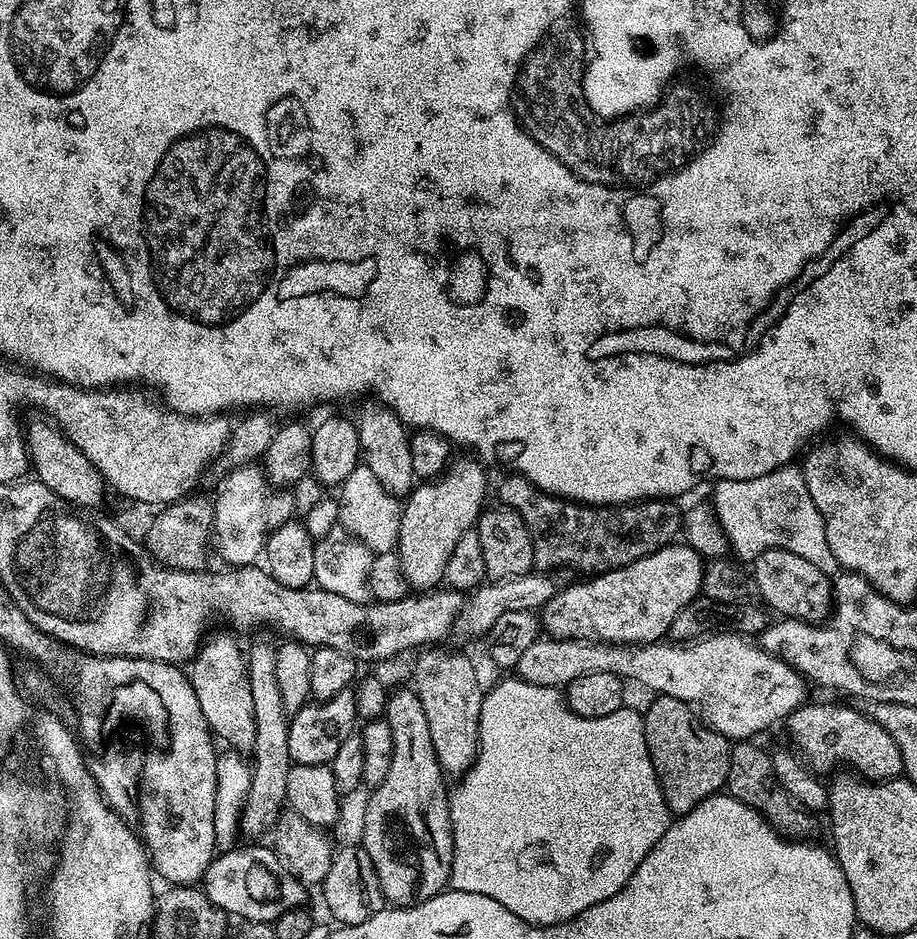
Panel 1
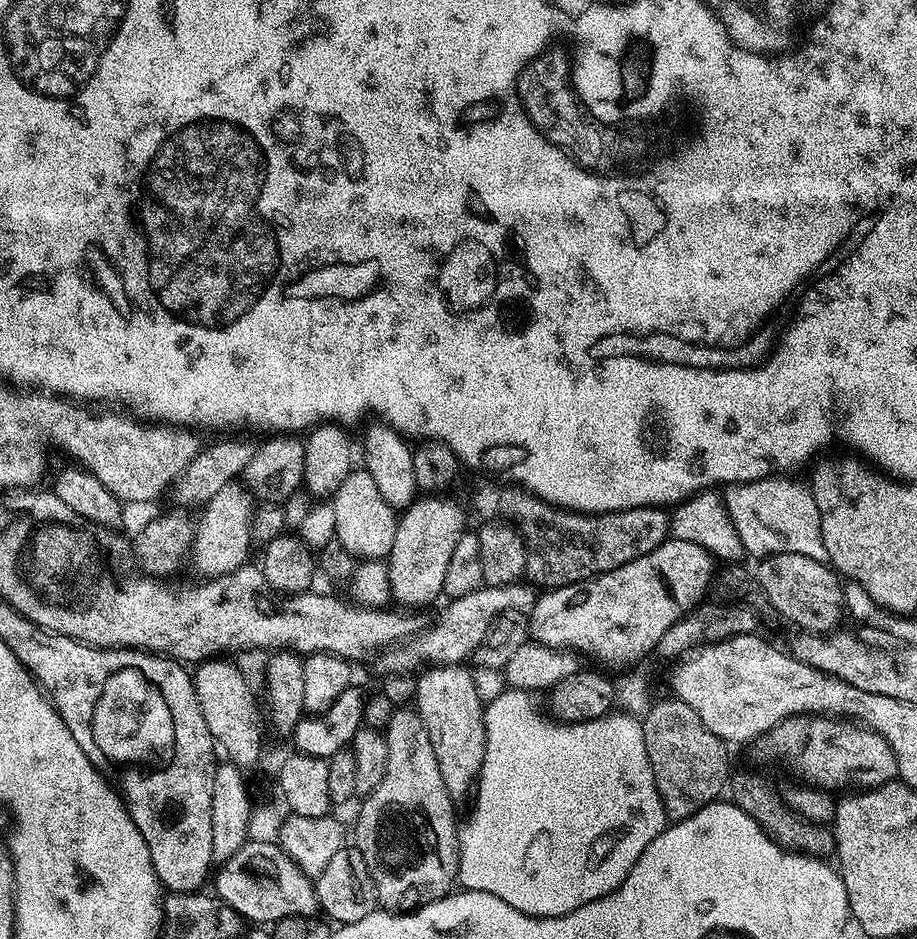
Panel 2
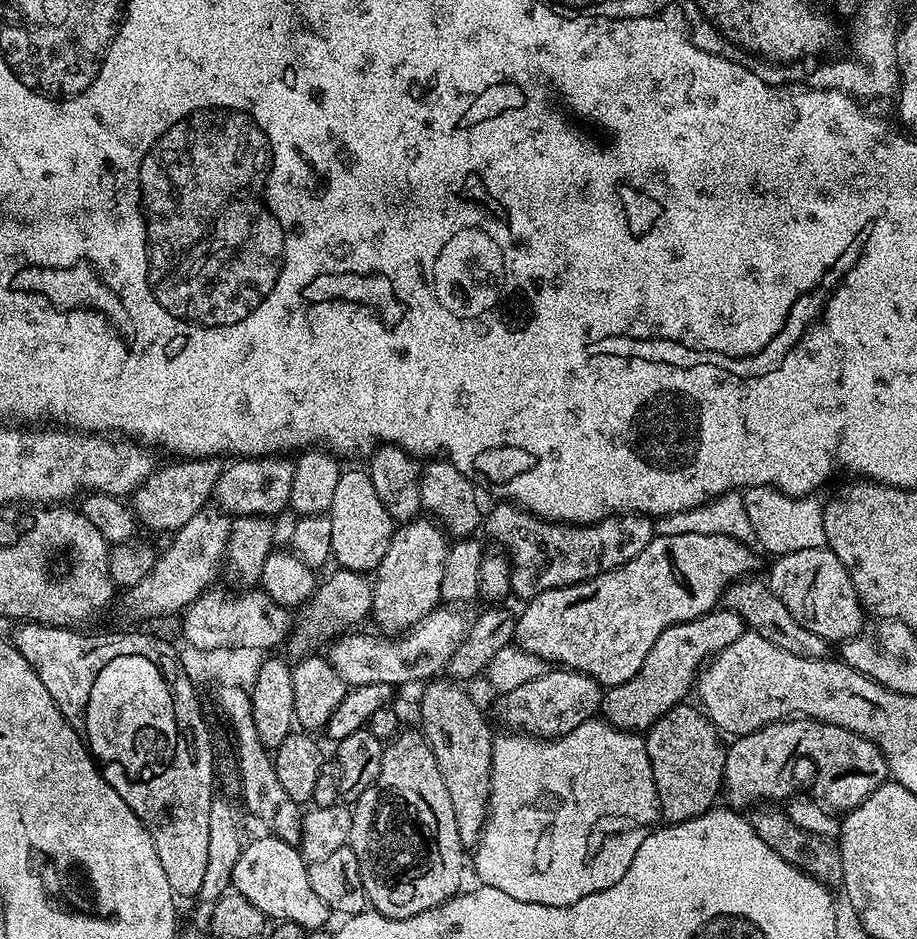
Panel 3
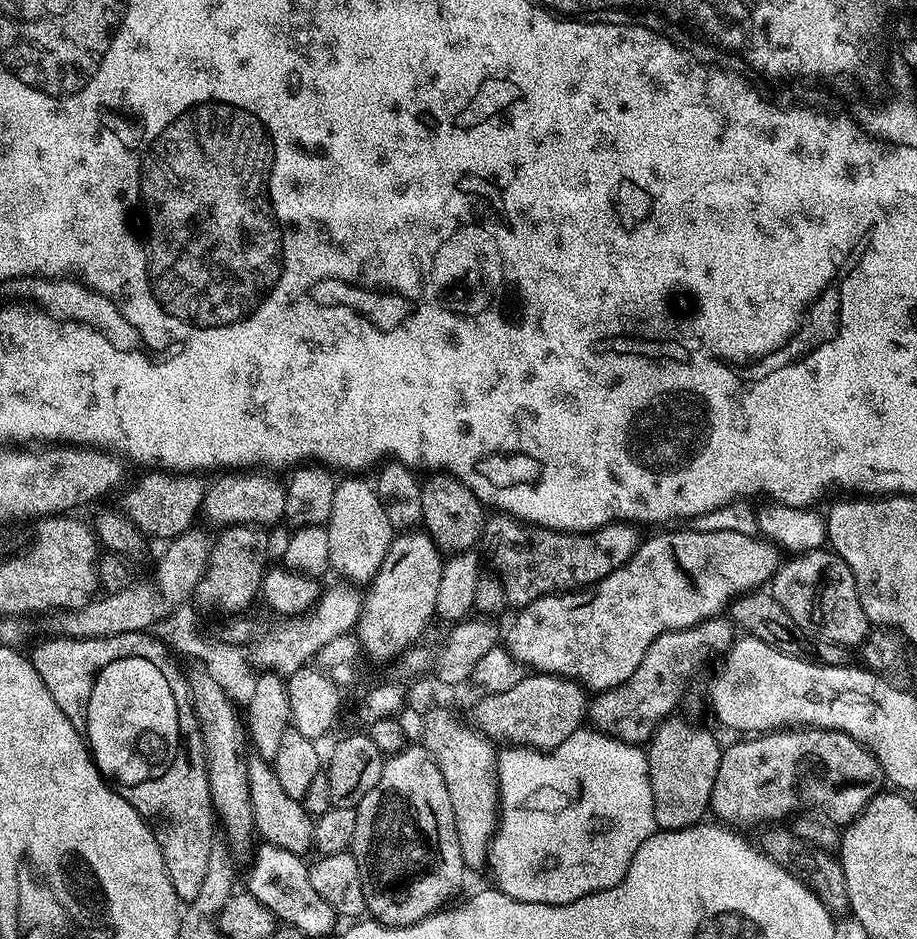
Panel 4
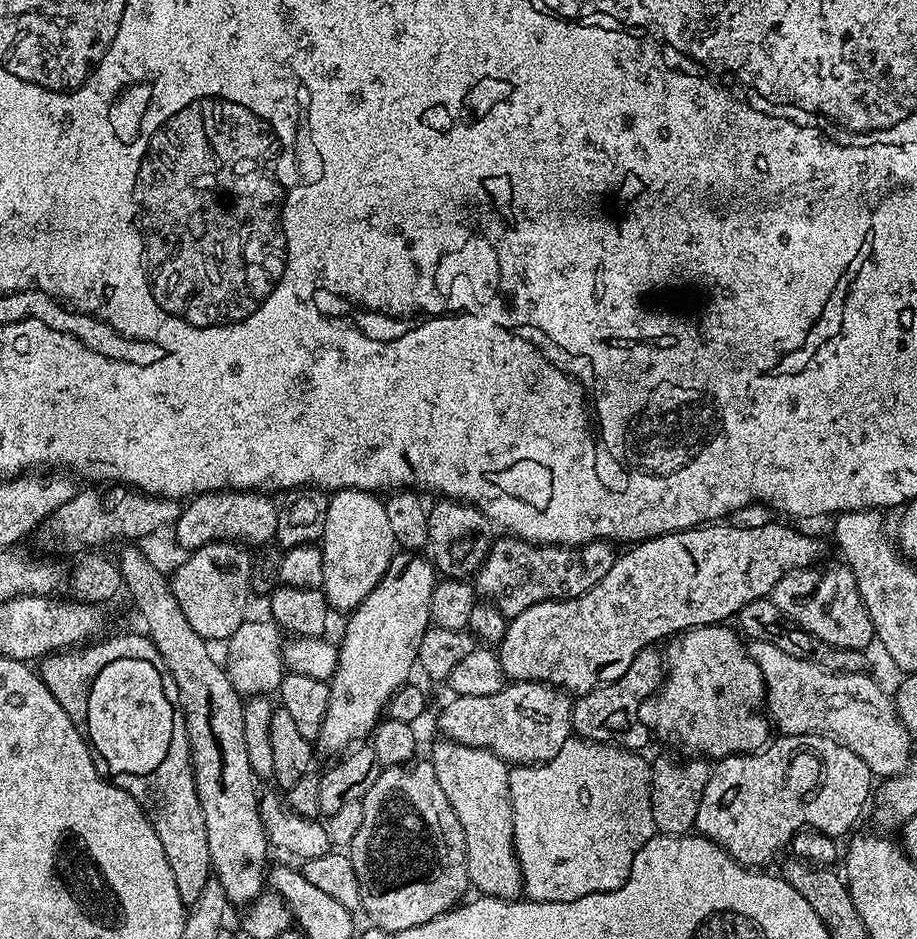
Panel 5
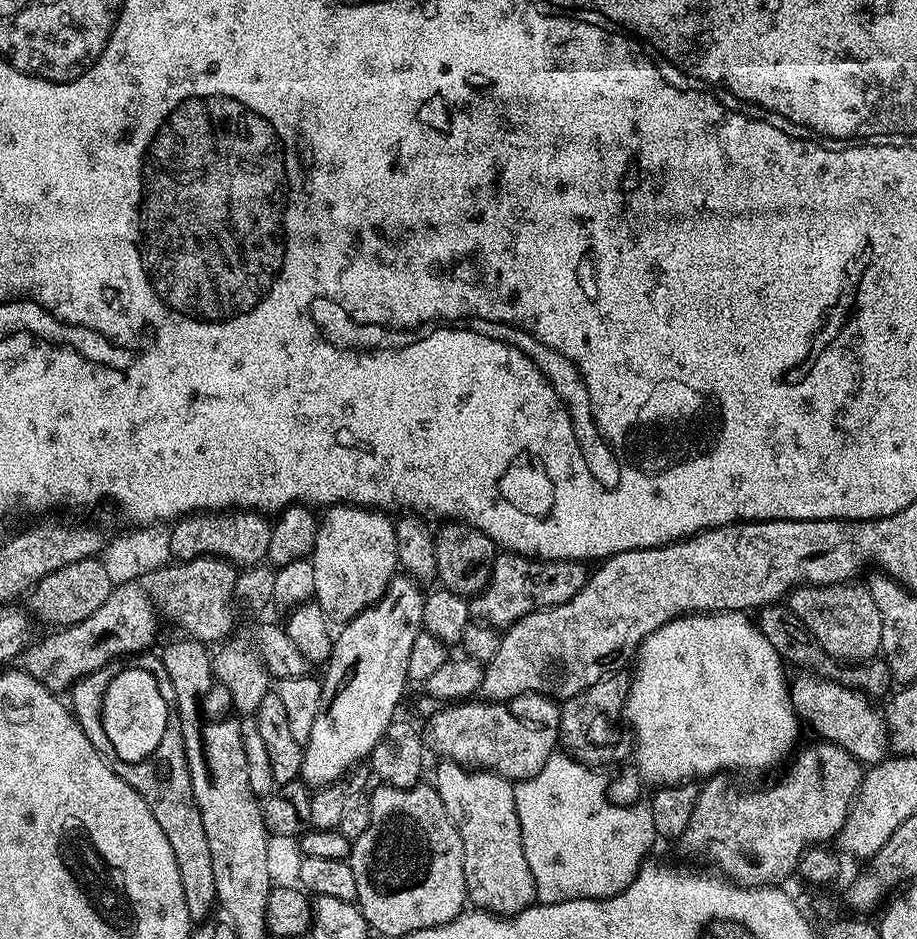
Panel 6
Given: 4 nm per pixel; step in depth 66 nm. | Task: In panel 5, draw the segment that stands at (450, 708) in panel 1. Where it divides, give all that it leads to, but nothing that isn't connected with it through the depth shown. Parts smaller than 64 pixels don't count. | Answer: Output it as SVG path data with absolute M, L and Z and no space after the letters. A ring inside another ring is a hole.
M443 738L437 739L437 741L430 753L434 766L434 778L438 778L438 786L442 786L442 794L446 794L446 802L450 802L450 806L458 818L458 826L462 826L469 885L473 889L477 888L480 896L493 896L499 900L515 900L521 895L523 881L519 877L519 861L515 858L515 849L512 846L509 765L485 748L456 744L453 740Z

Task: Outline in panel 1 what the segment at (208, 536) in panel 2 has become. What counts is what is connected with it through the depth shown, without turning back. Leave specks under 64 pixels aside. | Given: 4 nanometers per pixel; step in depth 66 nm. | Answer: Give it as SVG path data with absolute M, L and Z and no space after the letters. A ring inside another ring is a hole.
M255 463L243 464L241 468L234 468L223 473L220 485L216 488L214 495L214 518L210 529L210 540L214 545L214 552L225 560L228 566L252 566L261 559L264 551L264 541L266 539L266 521L264 519L264 509L268 507L268 493L270 485L263 467L258 467Z

